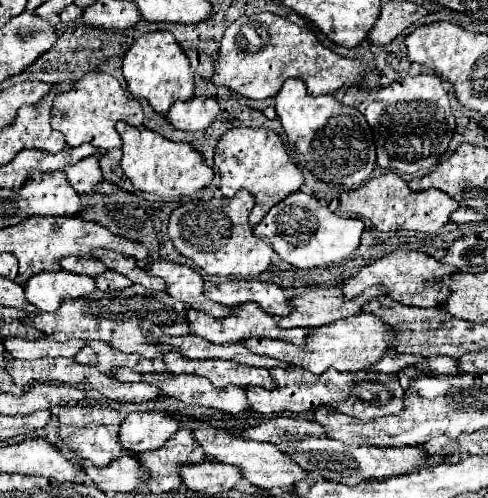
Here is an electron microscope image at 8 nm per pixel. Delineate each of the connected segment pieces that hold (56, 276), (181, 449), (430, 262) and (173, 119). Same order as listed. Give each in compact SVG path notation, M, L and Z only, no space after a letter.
M46 271L46 273L38 273L34 277L30 277L26 283L24 283L24 297L28 303L32 303L36 309L40 311L54 311L60 307L62 299L68 295L68 297L82 297L82 295L88 295L96 289L96 283L92 277L88 275L76 275L76 273L68 273L68 271Z
M178 429L168 439L168 445L164 445L164 449L144 451L136 459L140 467L148 471L150 479L158 481L160 477L180 477L178 465L206 461L206 455L202 453L200 445L196 445L196 441L192 439L190 429Z
M398 249L392 251L388 255L384 255L382 259L362 267L354 277L346 279L342 283L342 293L344 299L354 299L356 295L360 295L366 287L372 285L382 285L384 293L388 297L392 297L398 303L408 303L408 305L421 305L422 308L434 307L442 304L450 294L450 290L441 281L438 283L438 261L428 257L426 253L420 251L406 251L406 249Z
M192 97L188 101L176 101L166 113L166 119L180 131L204 131L218 117L220 107L210 97Z

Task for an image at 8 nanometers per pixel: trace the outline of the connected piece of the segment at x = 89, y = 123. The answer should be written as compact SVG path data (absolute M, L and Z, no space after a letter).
M86 73L80 81L76 81L70 87L70 91L54 97L52 127L64 133L66 143L70 147L78 147L82 143L90 143L102 151L122 147L122 139L116 131L118 121L142 127L144 121L142 105L138 103L138 99L130 99L130 95L122 89L122 85L108 73Z

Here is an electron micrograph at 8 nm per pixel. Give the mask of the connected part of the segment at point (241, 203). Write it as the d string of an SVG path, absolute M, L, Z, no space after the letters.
M238 191L232 199L228 197L214 197L210 201L190 201L184 203L176 209L176 213L170 215L168 223L168 235L174 243L174 247L188 259L194 261L194 265L208 275L218 275L218 277L228 277L228 279L252 279L260 275L262 271L268 269L272 263L272 247L266 241L256 239L252 233L252 227L248 223L248 215L254 207L254 197L248 191Z

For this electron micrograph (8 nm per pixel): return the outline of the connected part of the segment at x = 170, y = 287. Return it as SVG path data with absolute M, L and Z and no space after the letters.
M152 261L152 265L148 265L146 273L162 277L166 281L166 293L170 297L182 301L190 309L204 311L212 317L226 317L228 313L232 313L230 307L212 303L204 297L202 277L200 277L198 271L194 271L188 265L170 263L170 261Z

